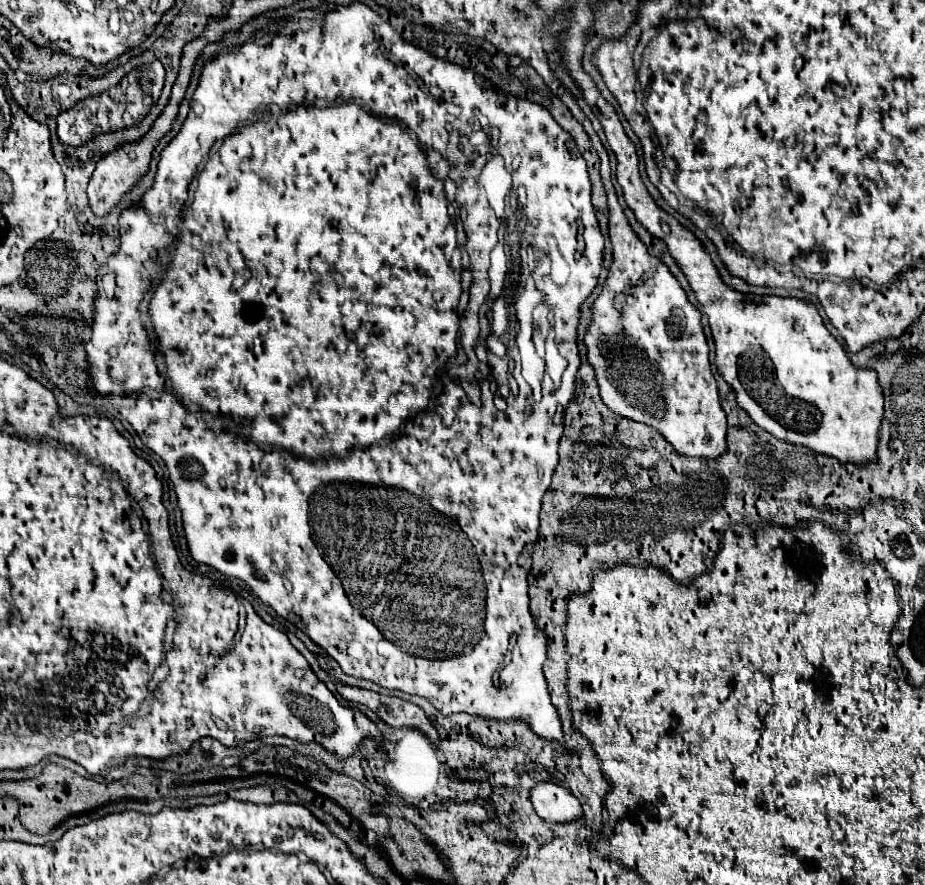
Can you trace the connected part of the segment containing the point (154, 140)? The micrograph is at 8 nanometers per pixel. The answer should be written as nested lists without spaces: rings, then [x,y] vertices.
[[[146,134],[140,142],[136,142],[134,146],[126,148],[126,144],[116,150],[116,154],[108,154],[108,158],[100,158],[100,162],[96,164],[96,170],[88,182],[88,198],[90,198],[90,206],[92,206],[92,212],[96,216],[106,216],[112,212],[112,208],[122,200],[122,196],[126,192],[130,192],[136,182],[148,172],[150,168],[150,160],[152,160],[152,152],[158,144],[158,140],[162,138],[164,134]]]

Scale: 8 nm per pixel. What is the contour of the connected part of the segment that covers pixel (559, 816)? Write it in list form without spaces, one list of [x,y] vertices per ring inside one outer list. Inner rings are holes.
[[[540,782],[530,794],[536,814],[548,824],[568,824],[582,816],[580,802],[558,784]]]

